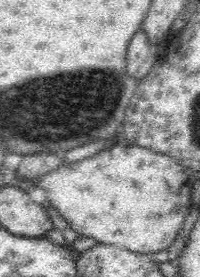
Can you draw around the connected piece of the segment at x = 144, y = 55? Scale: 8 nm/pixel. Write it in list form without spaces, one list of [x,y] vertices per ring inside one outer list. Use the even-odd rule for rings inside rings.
[[[142,30],[136,32],[128,45],[128,57],[126,57],[128,75],[138,80],[146,77],[155,62],[161,58],[161,51],[158,45],[148,42],[146,32]]]

